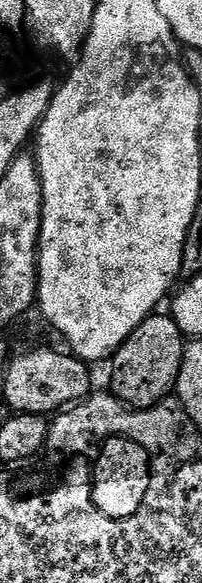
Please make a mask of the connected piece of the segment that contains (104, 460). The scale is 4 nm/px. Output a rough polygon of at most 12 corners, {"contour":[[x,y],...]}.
{"contour":[[110,437],[91,469],[91,500],[114,521],[137,513],[151,453]]}

